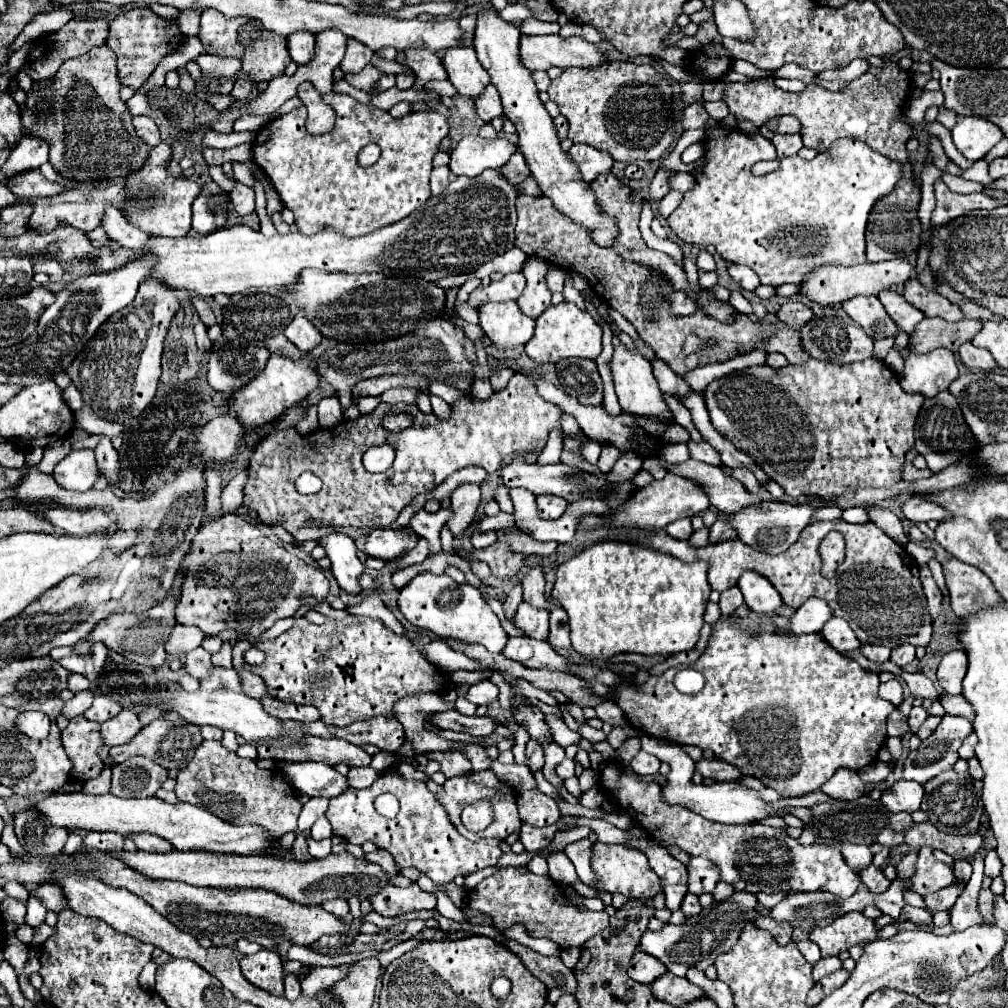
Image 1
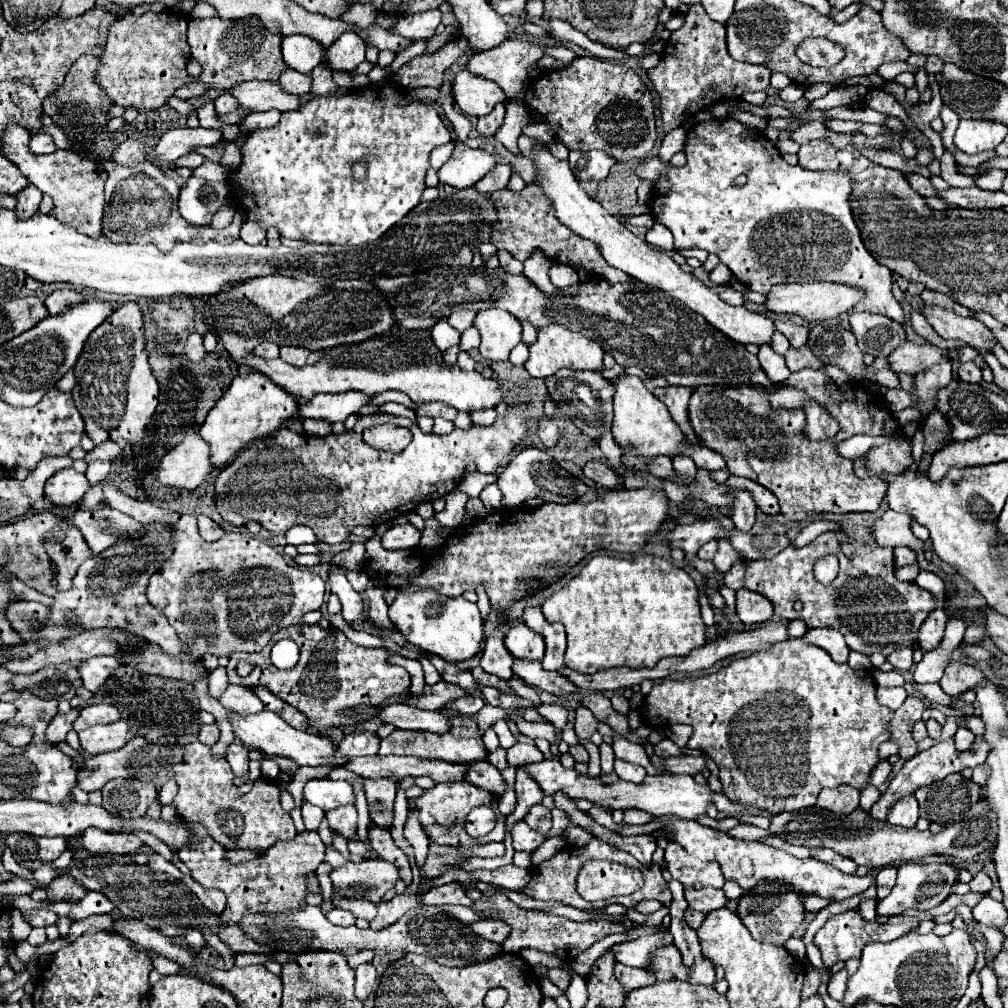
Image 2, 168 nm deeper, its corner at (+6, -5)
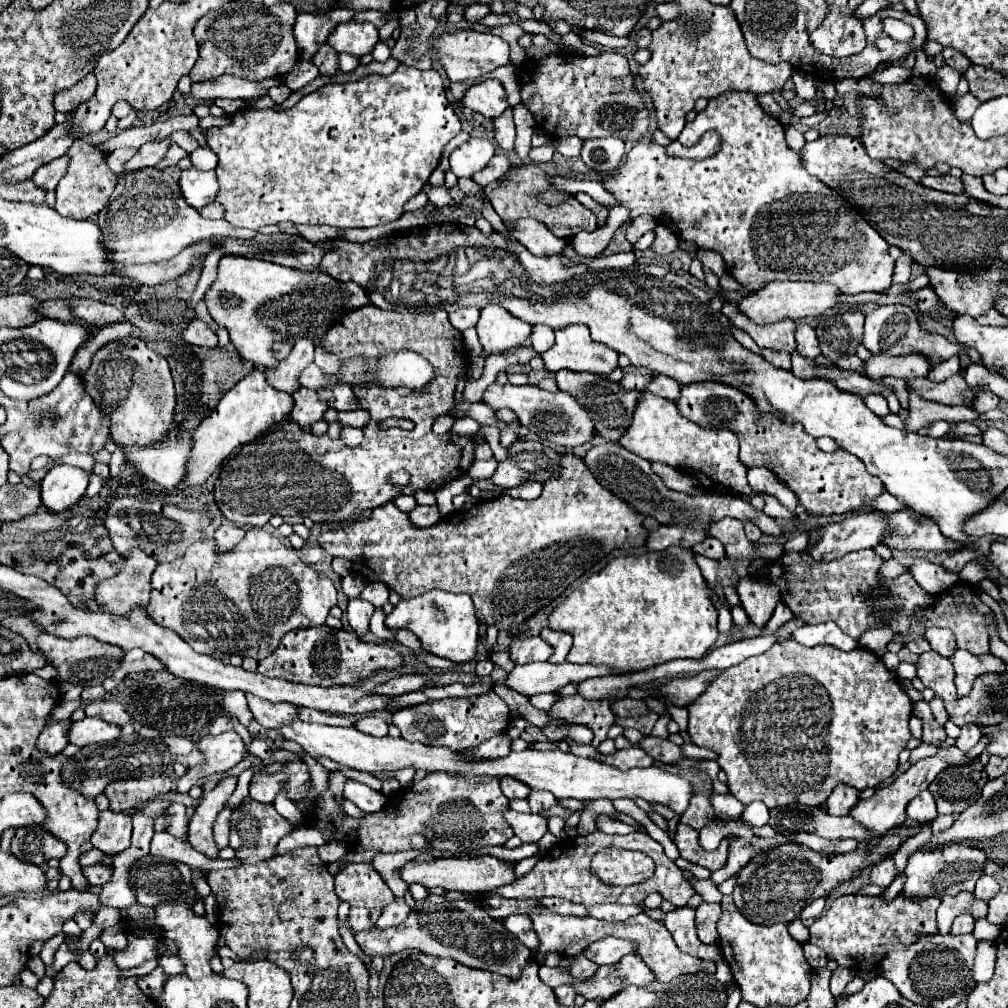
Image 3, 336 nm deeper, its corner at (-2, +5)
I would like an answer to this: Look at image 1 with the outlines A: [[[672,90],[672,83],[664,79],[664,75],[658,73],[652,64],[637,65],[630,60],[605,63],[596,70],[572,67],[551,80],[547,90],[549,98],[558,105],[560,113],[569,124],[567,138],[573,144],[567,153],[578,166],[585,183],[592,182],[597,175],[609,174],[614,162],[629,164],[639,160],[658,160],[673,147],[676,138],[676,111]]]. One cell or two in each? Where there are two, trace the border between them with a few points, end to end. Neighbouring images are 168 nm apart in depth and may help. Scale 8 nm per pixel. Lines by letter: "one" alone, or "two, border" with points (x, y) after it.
A: two, border (573, 144), (589, 144), (593, 148), (606, 152), (615, 161)

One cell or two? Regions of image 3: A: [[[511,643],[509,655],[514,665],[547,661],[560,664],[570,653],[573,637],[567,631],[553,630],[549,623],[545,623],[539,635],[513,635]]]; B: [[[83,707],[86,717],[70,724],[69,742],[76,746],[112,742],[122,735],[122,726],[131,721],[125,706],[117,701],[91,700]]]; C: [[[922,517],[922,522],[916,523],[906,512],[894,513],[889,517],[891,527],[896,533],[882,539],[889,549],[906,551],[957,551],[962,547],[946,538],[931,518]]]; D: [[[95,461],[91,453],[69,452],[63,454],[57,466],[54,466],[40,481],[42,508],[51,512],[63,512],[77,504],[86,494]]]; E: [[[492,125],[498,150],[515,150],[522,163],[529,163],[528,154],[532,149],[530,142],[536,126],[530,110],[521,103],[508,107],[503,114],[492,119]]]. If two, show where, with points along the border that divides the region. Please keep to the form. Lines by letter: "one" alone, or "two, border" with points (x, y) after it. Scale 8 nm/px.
A: two, border (539, 635), (552, 649), (547, 658), (548, 660)
B: two, border (86, 717), (99, 717), (121, 726)
C: one
D: two, border (59, 463), (76, 465), (90, 473)
E: two, border (513, 107), (512, 120), (514, 123), (515, 149)

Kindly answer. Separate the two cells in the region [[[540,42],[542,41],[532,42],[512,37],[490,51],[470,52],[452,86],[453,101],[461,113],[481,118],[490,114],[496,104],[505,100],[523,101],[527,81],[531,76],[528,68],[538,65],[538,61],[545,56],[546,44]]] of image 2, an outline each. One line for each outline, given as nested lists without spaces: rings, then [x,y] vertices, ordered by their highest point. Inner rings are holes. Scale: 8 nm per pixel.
[[[512,37],[490,51],[470,52],[463,67],[466,67],[474,76],[496,82],[506,95],[506,101],[523,101],[527,81],[531,76],[528,73],[528,68],[532,65],[538,65],[538,61],[545,56],[546,44],[540,44],[540,42],[542,41],[532,42]]]
[[[462,67],[455,78],[452,97],[464,115],[481,118],[490,114],[496,104],[506,100],[506,95],[496,82],[474,76],[466,67]]]

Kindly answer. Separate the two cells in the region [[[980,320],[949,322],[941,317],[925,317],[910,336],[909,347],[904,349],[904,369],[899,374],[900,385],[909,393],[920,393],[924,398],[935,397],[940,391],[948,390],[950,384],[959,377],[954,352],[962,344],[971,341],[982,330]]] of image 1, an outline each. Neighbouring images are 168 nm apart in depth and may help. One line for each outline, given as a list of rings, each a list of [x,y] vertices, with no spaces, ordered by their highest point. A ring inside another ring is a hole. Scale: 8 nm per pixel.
[[[924,316],[909,337],[909,347],[917,354],[927,354],[938,347],[958,352],[962,344],[971,341],[982,330],[982,326],[980,320],[949,322],[941,317]]]
[[[906,347],[903,355],[906,357],[899,380],[904,391],[909,393],[920,393],[924,398],[935,397],[940,391],[948,390],[959,377],[955,354],[944,347],[927,354],[917,354]]]

